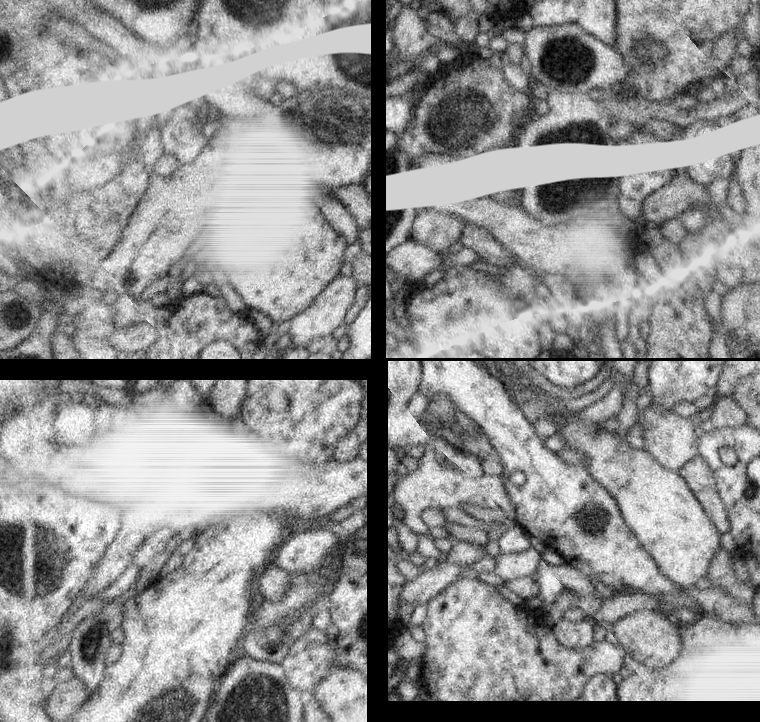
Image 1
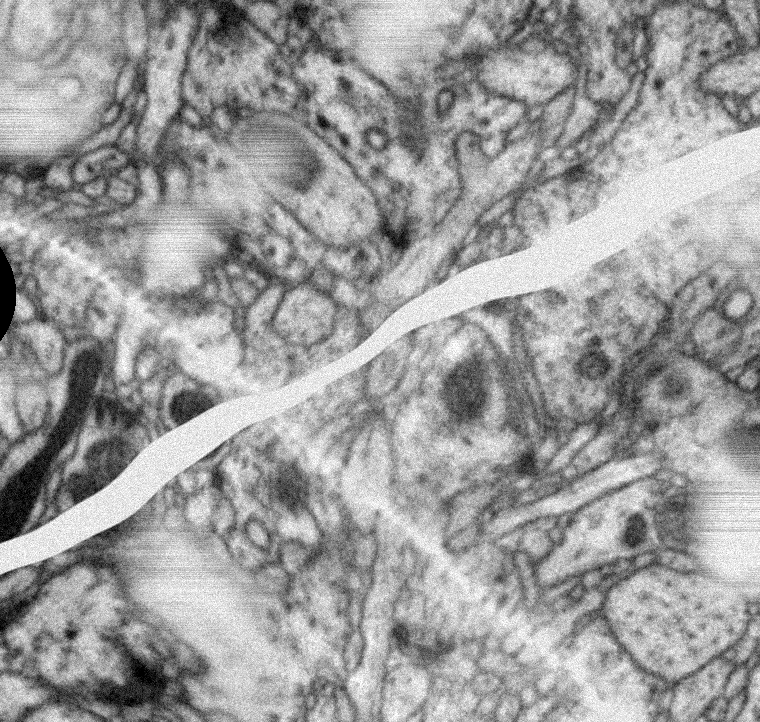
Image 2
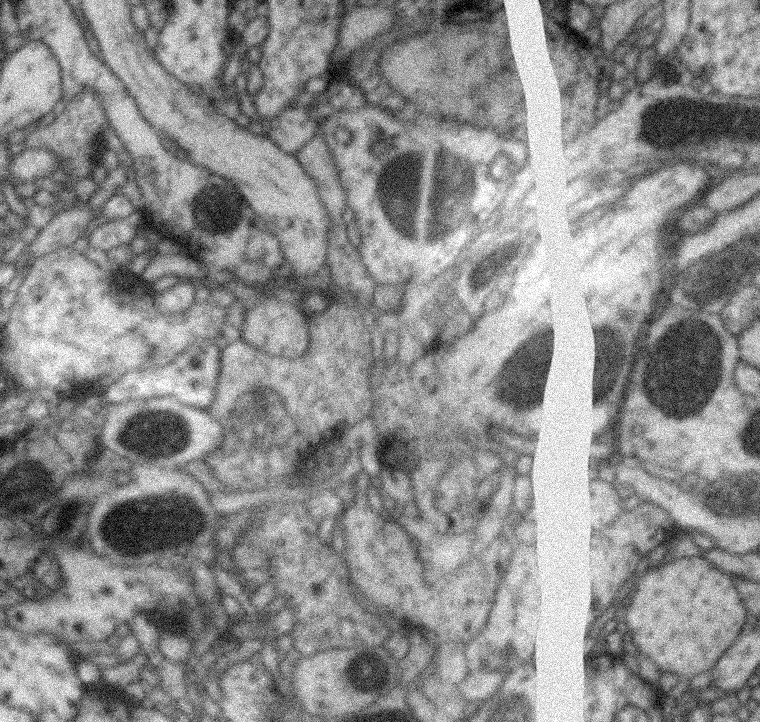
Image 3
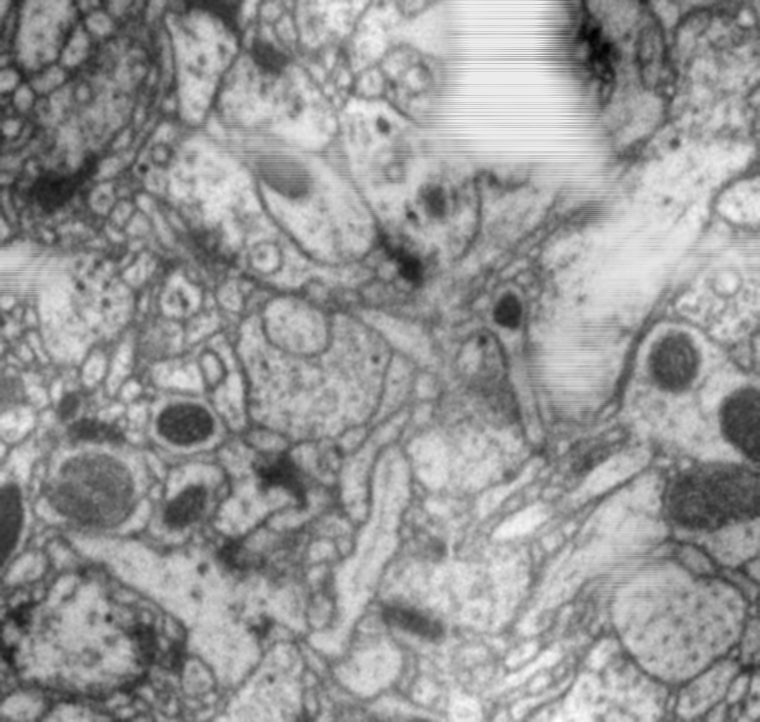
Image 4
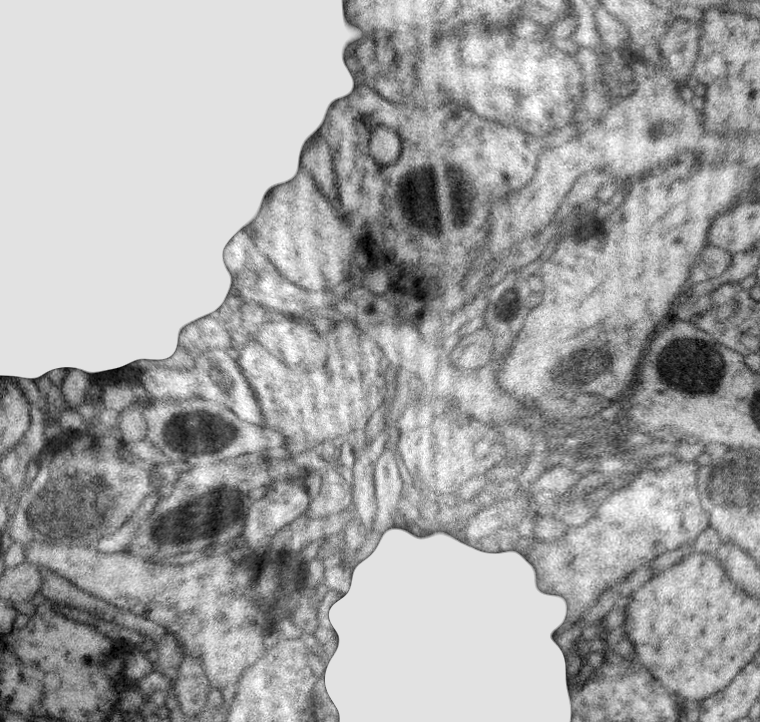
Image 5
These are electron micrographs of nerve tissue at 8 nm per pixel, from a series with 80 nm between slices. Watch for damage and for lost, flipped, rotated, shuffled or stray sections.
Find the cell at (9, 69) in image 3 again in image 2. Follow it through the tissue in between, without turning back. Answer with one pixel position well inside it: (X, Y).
(41, 17)

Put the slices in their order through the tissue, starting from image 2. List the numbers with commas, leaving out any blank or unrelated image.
2, 4, 5, 1, 3

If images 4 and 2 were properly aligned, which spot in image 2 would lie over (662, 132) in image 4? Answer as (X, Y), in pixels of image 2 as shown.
(636, 108)

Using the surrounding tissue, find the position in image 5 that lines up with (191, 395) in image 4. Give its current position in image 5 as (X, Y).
(203, 403)

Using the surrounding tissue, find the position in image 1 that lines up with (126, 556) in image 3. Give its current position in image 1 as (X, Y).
(555, 219)

